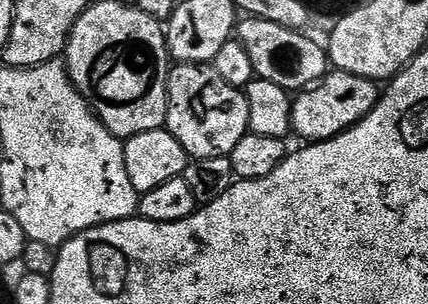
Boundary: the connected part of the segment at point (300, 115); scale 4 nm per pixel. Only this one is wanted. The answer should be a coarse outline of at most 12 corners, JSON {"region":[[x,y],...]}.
{"region":[[333,69],[293,101],[292,134],[322,143],[377,107],[374,80]]}

